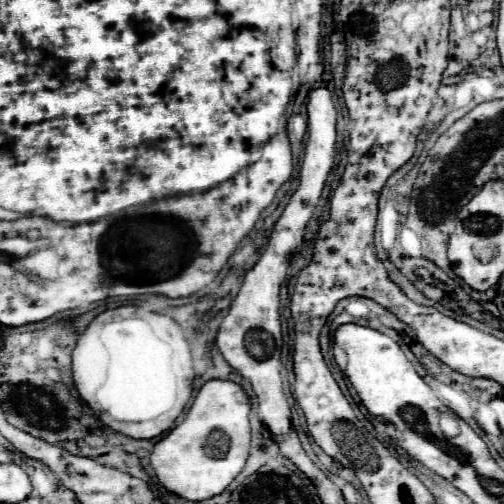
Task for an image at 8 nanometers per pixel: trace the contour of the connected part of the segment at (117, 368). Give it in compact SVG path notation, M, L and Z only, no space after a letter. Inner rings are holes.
M137 306L107 310L87 326L73 350L73 380L81 398L97 412L95 415L105 426L137 440L151 440L171 430L175 418L192 404L198 391L195 390L193 348L181 326L169 316L147 312Z

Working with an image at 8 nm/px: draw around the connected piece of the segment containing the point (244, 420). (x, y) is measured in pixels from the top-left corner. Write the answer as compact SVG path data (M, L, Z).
M209 380L199 390L185 420L161 438L151 452L157 480L173 494L203 502L221 494L243 470L249 456L249 398L243 388L227 380Z

